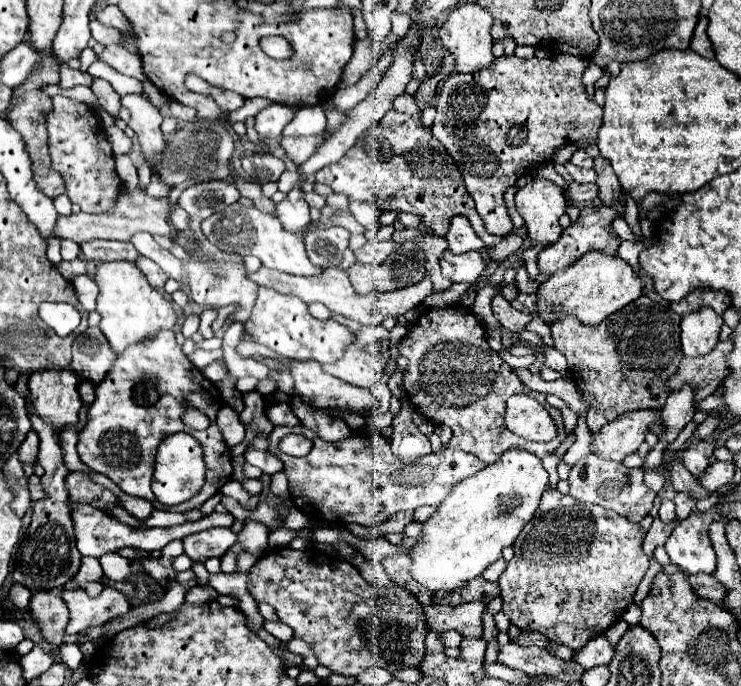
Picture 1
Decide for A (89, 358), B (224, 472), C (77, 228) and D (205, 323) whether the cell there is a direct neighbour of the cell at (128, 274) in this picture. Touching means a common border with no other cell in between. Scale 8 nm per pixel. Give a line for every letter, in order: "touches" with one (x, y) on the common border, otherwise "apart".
A: touches (108, 341)
B: touches (146, 338)
C: apart
D: apart

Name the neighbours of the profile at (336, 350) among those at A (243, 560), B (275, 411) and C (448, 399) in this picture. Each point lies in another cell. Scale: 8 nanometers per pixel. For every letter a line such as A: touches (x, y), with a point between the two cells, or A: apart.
A: apart
B: apart
C: apart

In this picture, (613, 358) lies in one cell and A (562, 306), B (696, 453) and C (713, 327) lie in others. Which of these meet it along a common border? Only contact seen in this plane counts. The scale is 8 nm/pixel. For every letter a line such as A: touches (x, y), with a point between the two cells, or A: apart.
A: touches (602, 320)
B: apart
C: touches (679, 337)

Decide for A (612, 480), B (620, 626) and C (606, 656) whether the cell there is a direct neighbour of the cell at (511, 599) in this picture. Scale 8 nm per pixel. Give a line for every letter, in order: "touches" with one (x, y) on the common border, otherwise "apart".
A: touches (604, 507)
B: touches (612, 624)
C: touches (588, 640)

